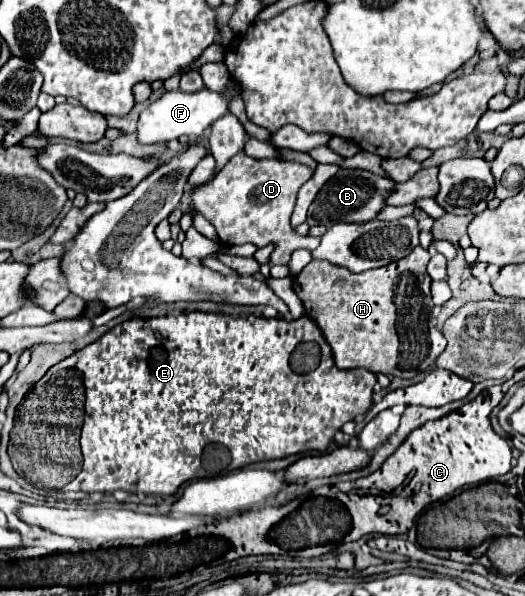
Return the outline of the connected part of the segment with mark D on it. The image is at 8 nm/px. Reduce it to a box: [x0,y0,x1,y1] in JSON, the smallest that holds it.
[190,154,314,264]

